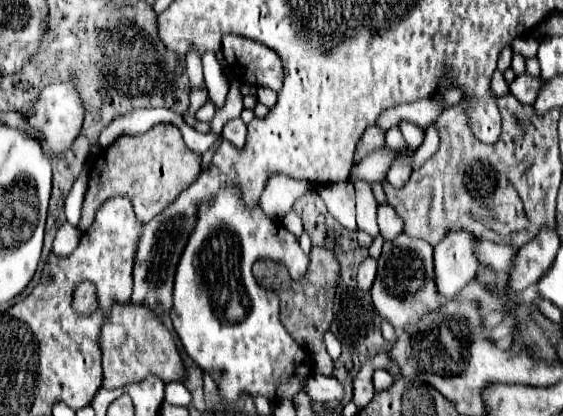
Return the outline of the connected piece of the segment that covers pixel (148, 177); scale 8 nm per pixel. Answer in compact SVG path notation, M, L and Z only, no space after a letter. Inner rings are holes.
M157 123L143 135L119 135L89 169L89 183L81 212L79 231L84 233L94 221L99 207L111 197L129 197L137 219L143 223L159 215L185 191L201 171L201 157L187 149L181 131L173 123Z

